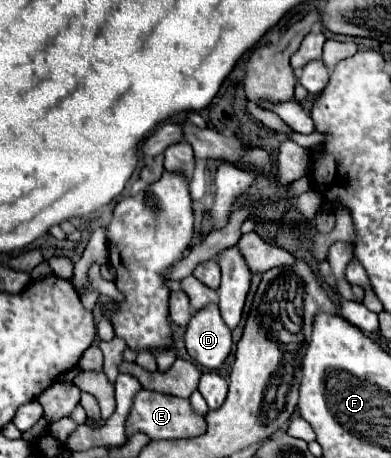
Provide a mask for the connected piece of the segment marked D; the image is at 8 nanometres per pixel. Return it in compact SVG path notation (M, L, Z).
M207 304L193 314L185 332L189 356L203 368L219 368L231 352L231 330L223 322L217 304Z

